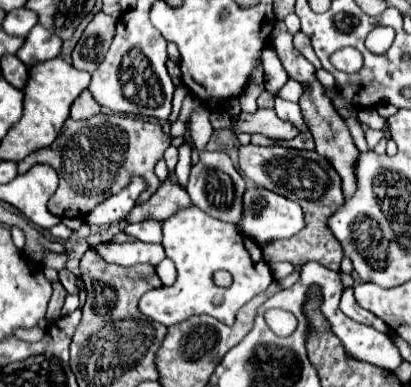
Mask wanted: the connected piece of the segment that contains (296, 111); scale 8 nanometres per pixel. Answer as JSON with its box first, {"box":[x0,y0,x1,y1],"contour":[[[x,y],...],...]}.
{"box":[275,98,307,132],"contour":[[[275,98],[275,112],[277,116],[281,116],[281,120],[293,120],[293,124],[297,124],[301,128],[301,132],[307,132],[307,124],[301,116],[301,108],[299,104],[295,102],[289,102],[289,100],[283,100],[283,98]]]}

